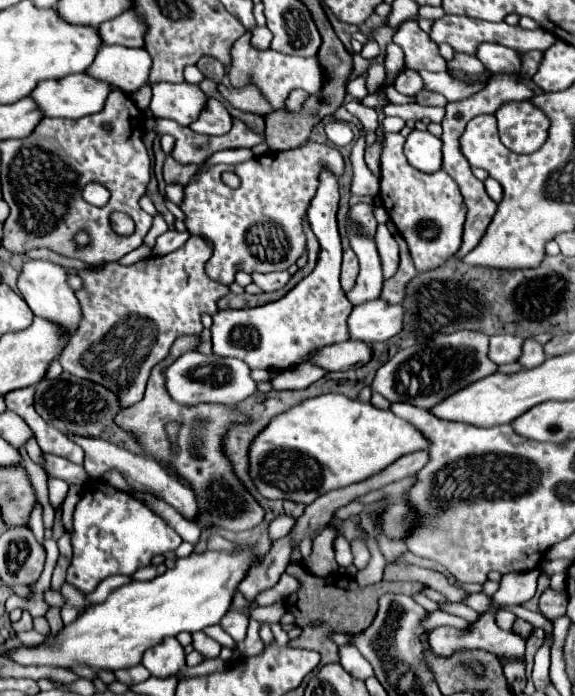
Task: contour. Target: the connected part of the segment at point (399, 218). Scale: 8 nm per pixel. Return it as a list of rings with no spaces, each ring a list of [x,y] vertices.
[[[388,134],[382,142],[380,156],[380,200],[390,220],[408,242],[412,260],[418,272],[436,268],[454,256],[462,244],[462,226],[466,218],[466,206],[458,184],[448,172],[438,170],[436,174],[424,174],[414,170],[402,152],[402,134]]]

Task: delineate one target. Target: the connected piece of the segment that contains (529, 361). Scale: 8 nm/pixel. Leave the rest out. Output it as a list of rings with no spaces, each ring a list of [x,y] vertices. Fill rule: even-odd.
[[[526,340],[522,346],[522,356],[518,358],[518,364],[522,364],[524,368],[534,368],[544,360],[544,352],[542,352],[542,344],[534,342],[534,340]]]

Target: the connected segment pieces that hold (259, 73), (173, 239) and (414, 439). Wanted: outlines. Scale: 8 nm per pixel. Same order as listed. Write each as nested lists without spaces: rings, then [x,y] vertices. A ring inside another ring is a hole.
[[[246,32],[244,36],[240,36],[234,46],[230,48],[230,56],[232,63],[227,72],[231,85],[235,88],[246,86],[250,80],[262,90],[262,94],[272,102],[274,108],[280,108],[288,96],[290,90],[294,88],[302,88],[308,94],[316,96],[322,92],[324,84],[328,82],[328,74],[320,64],[318,56],[310,56],[310,58],[302,58],[302,56],[286,56],[274,50],[266,50],[266,52],[258,52],[250,46],[250,32]]]
[[[168,230],[166,234],[160,234],[158,238],[156,238],[156,244],[154,244],[154,248],[152,248],[152,256],[162,256],[162,254],[168,254],[168,252],[172,252],[172,250],[176,250],[176,248],[180,248],[186,240],[188,240],[188,232],[184,230],[184,232],[178,232],[178,230]]]
[[[324,394],[324,396],[316,396],[316,398],[308,398],[304,400],[304,404],[298,404],[278,416],[274,416],[270,420],[270,424],[260,430],[254,440],[250,442],[250,448],[248,448],[248,462],[250,462],[250,468],[248,468],[248,474],[250,478],[254,480],[258,492],[268,498],[268,500],[292,500],[292,502],[302,502],[302,504],[312,504],[318,496],[330,492],[330,490],[336,490],[336,488],[344,488],[344,486],[350,486],[350,484],[356,484],[360,480],[366,480],[370,476],[374,476],[376,472],[384,470],[388,464],[392,464],[392,460],[398,460],[400,456],[404,454],[410,454],[410,452],[416,452],[416,450],[422,450],[422,448],[428,448],[428,442],[424,440],[424,436],[414,428],[410,426],[406,420],[394,416],[390,410],[378,410],[374,408],[370,402],[360,402],[360,400],[350,400],[342,394]]]

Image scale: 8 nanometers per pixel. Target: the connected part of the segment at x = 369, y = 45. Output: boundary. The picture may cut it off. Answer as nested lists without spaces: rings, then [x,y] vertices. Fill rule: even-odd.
[[[374,32],[368,34],[368,42],[364,44],[364,48],[362,48],[360,54],[362,54],[364,58],[368,58],[368,60],[372,60],[372,58],[376,58],[376,56],[380,54],[380,46],[378,46],[378,42],[374,40]]]

